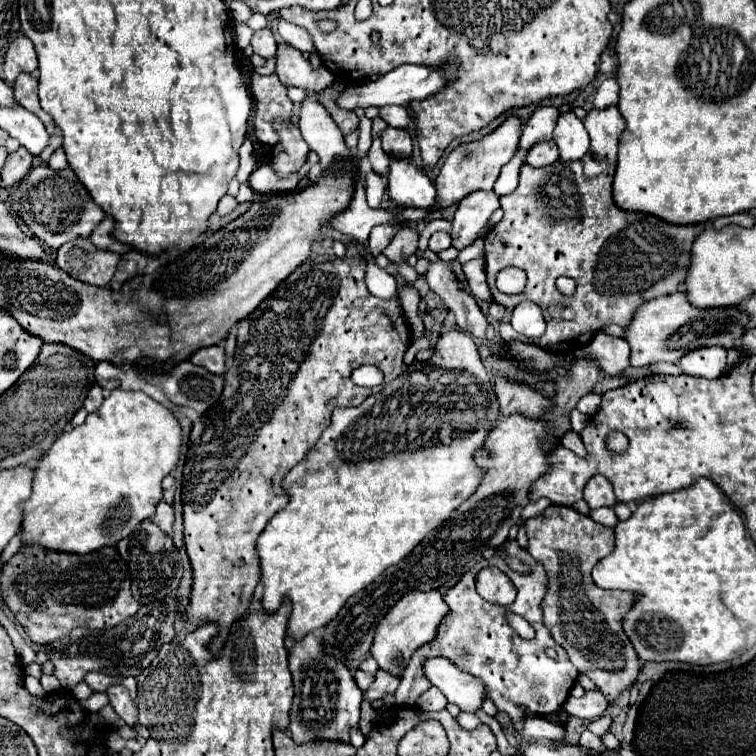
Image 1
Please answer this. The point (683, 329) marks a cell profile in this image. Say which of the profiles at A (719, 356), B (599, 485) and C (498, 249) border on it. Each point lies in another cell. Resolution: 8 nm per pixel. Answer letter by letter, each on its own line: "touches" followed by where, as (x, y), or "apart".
A: touches (702, 346)
B: apart
C: touches (649, 300)

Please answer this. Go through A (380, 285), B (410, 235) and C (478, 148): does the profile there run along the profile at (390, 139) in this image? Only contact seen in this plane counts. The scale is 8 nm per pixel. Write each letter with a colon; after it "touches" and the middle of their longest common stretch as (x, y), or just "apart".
A: apart
B: apart
C: apart

